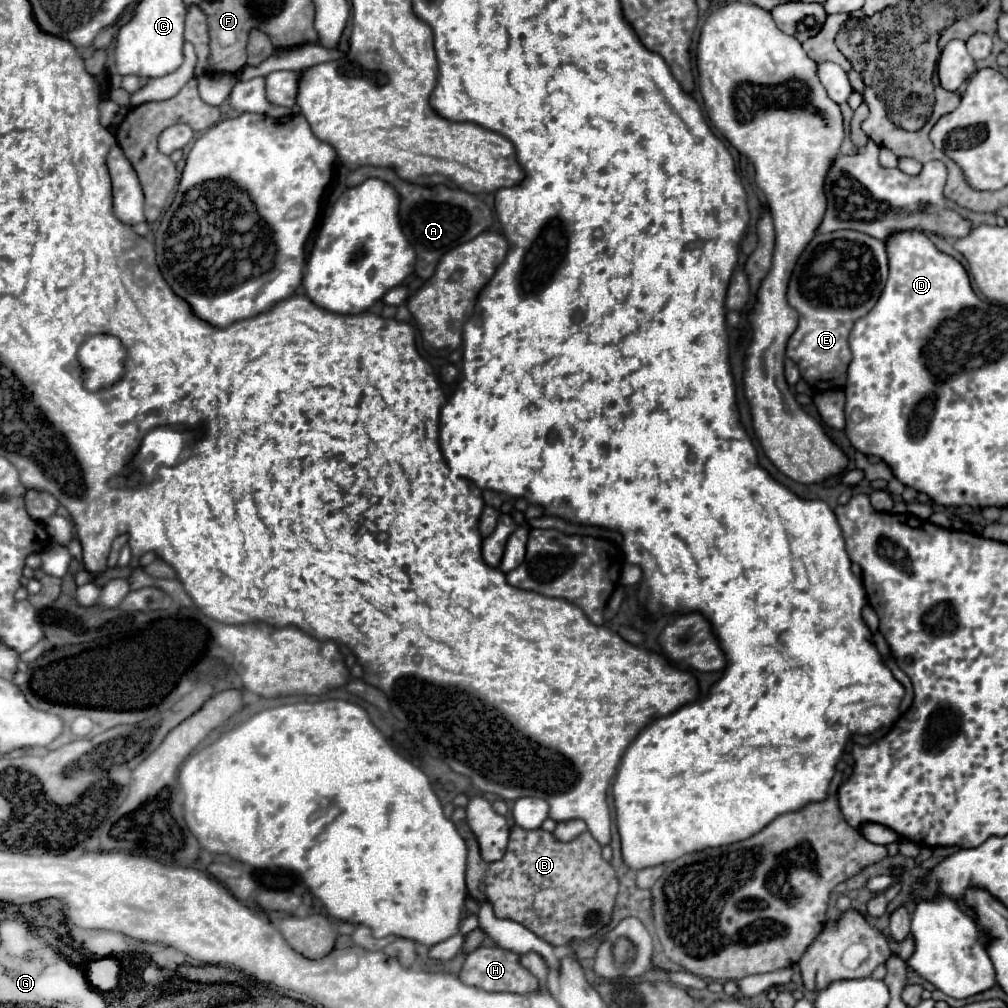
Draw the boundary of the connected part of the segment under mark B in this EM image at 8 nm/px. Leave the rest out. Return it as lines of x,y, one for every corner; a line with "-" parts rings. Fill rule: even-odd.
456,809
450,819
464,837
468,847
468,867
466,867
468,893
478,903
484,903
486,899
492,905
494,915
498,919
516,921
550,945
570,945
574,941
592,939
604,927
602,923
592,927
584,923
588,913
592,911
600,913
600,921
610,919
614,899
618,893
618,877
614,867
602,859
600,855
602,847
594,841
594,837
588,831
584,831
570,843
560,843
554,839
552,833
544,829
526,831
514,825
510,829
510,841
502,861
486,863
480,857
474,833
466,825
464,809
-
546,887
558,891
560,905
556,913
552,913
550,917
538,917
532,907
534,895

